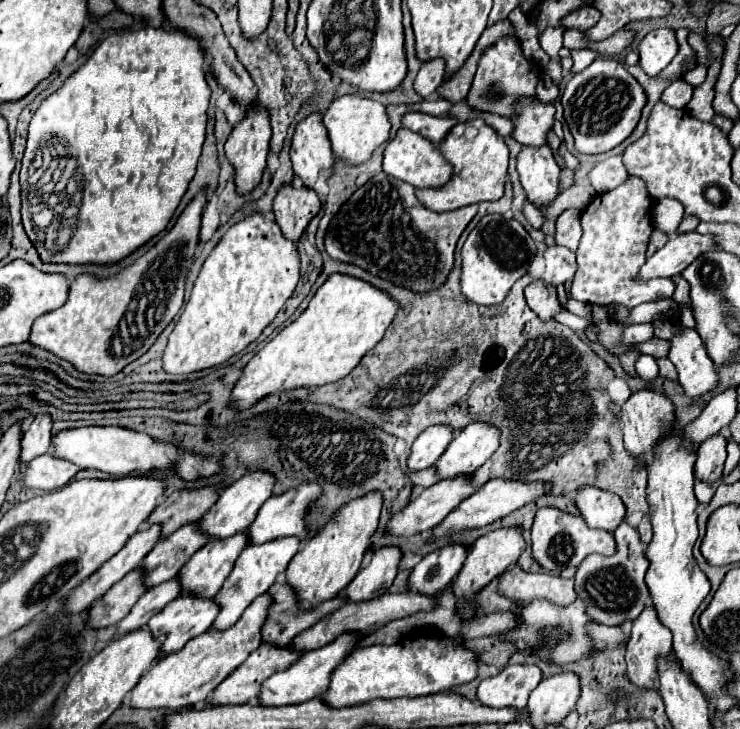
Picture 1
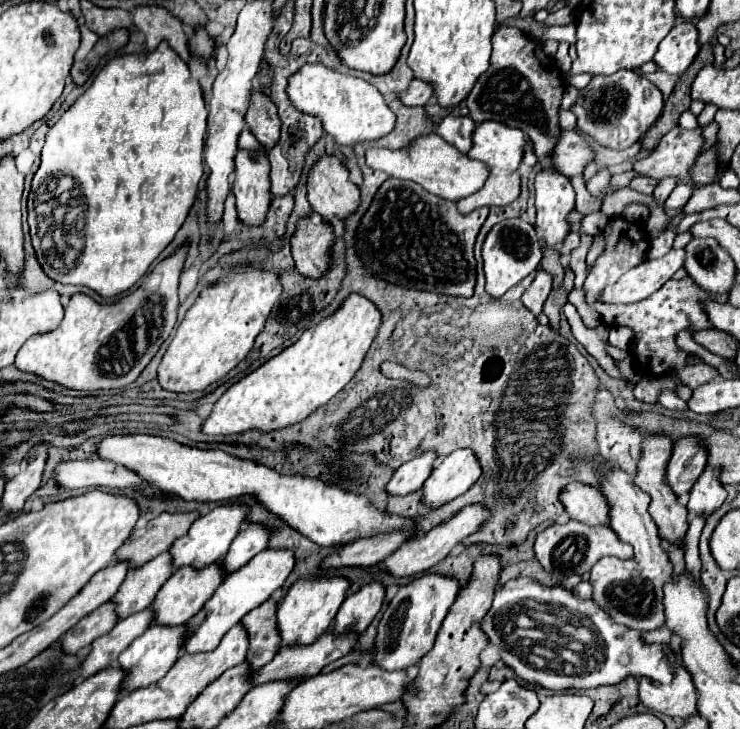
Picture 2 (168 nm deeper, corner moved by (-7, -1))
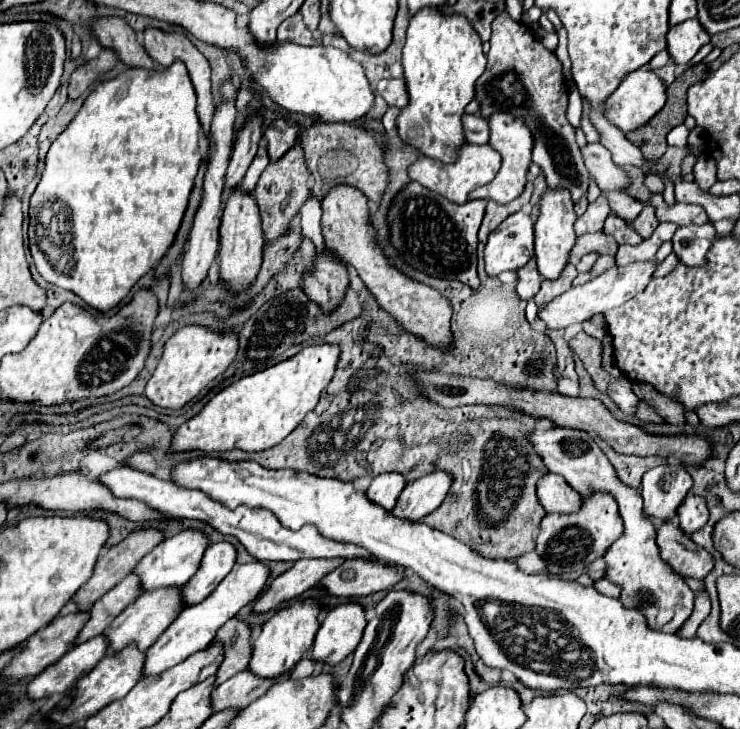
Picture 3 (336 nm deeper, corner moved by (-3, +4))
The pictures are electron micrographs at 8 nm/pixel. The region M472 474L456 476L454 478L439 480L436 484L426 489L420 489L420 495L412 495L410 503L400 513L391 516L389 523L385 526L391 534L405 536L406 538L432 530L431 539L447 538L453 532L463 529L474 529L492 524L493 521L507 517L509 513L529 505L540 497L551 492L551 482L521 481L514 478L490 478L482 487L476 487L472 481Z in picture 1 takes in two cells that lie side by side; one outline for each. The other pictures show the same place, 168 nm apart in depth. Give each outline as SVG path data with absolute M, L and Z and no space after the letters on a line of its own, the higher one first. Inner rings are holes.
M472 474L456 476L454 478L439 480L436 484L426 489L420 489L420 495L412 495L410 503L400 513L391 516L389 523L385 526L391 534L405 536L406 538L415 534L420 534L428 530L433 530L439 523L447 517L458 505L478 492L478 488L472 481Z
M490 478L485 485L478 488L478 492L473 493L464 499L457 509L452 510L447 517L442 520L431 533L431 539L447 538L453 532L463 529L474 529L492 524L493 521L507 517L509 513L529 505L540 497L551 492L551 482L521 481L514 478Z

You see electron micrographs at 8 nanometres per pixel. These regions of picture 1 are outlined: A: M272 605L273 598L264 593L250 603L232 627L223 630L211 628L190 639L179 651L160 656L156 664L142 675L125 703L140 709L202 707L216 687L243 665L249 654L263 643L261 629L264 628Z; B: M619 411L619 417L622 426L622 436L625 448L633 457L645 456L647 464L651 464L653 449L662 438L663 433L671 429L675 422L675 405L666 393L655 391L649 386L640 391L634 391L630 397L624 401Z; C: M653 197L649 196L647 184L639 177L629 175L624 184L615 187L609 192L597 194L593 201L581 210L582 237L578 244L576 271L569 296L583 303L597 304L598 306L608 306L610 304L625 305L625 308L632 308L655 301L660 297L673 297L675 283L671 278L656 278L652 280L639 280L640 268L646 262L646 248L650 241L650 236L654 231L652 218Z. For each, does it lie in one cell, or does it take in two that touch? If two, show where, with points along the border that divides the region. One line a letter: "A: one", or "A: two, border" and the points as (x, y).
A: one
B: one
C: one

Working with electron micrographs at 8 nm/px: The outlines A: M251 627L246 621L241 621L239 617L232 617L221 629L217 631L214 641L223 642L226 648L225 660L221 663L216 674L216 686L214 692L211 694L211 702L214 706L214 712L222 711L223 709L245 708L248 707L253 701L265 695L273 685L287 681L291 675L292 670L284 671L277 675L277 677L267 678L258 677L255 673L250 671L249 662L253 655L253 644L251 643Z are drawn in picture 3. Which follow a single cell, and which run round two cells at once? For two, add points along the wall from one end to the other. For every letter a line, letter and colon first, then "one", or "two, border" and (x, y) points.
A: two, border (248, 668), (244, 668), (216, 684)

